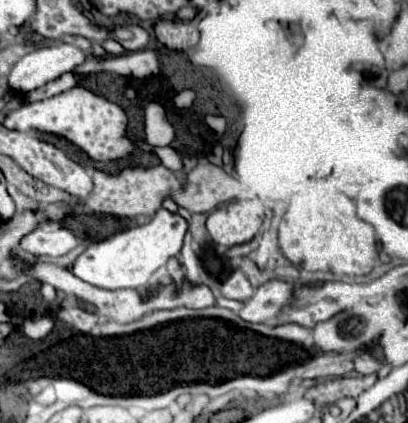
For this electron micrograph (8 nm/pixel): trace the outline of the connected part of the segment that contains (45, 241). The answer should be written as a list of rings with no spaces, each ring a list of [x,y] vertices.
[[[47,224],[21,240],[21,248],[35,256],[63,256],[79,246],[79,238],[61,224]]]

